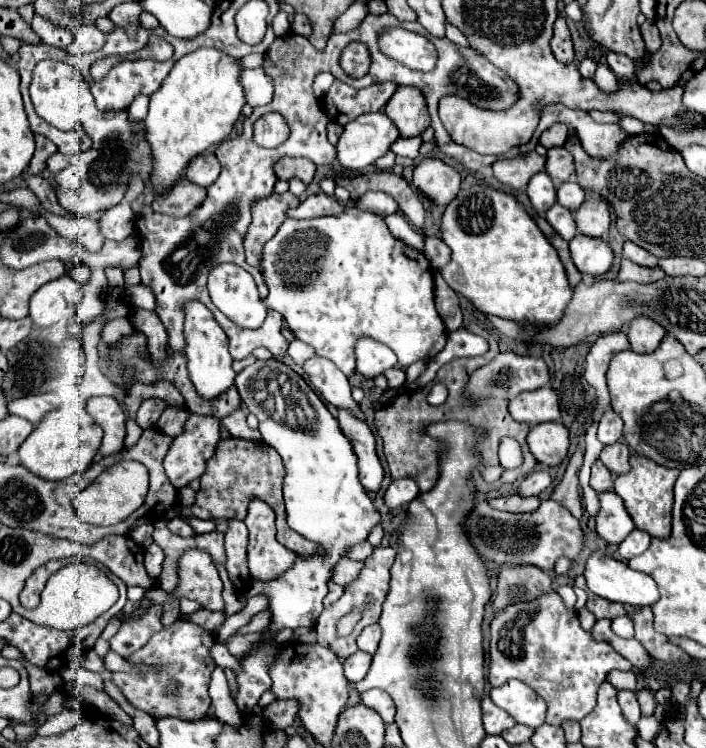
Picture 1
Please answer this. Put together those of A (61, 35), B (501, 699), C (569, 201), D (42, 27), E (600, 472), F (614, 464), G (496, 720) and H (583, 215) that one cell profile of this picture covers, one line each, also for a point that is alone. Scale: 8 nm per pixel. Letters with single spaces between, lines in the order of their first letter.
A D
B
C
E
F
G
H

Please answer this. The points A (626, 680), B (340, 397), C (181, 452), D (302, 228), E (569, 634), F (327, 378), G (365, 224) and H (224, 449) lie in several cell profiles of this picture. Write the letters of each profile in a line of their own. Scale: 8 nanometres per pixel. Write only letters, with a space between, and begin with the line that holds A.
A
B F
C
D G
E
H

